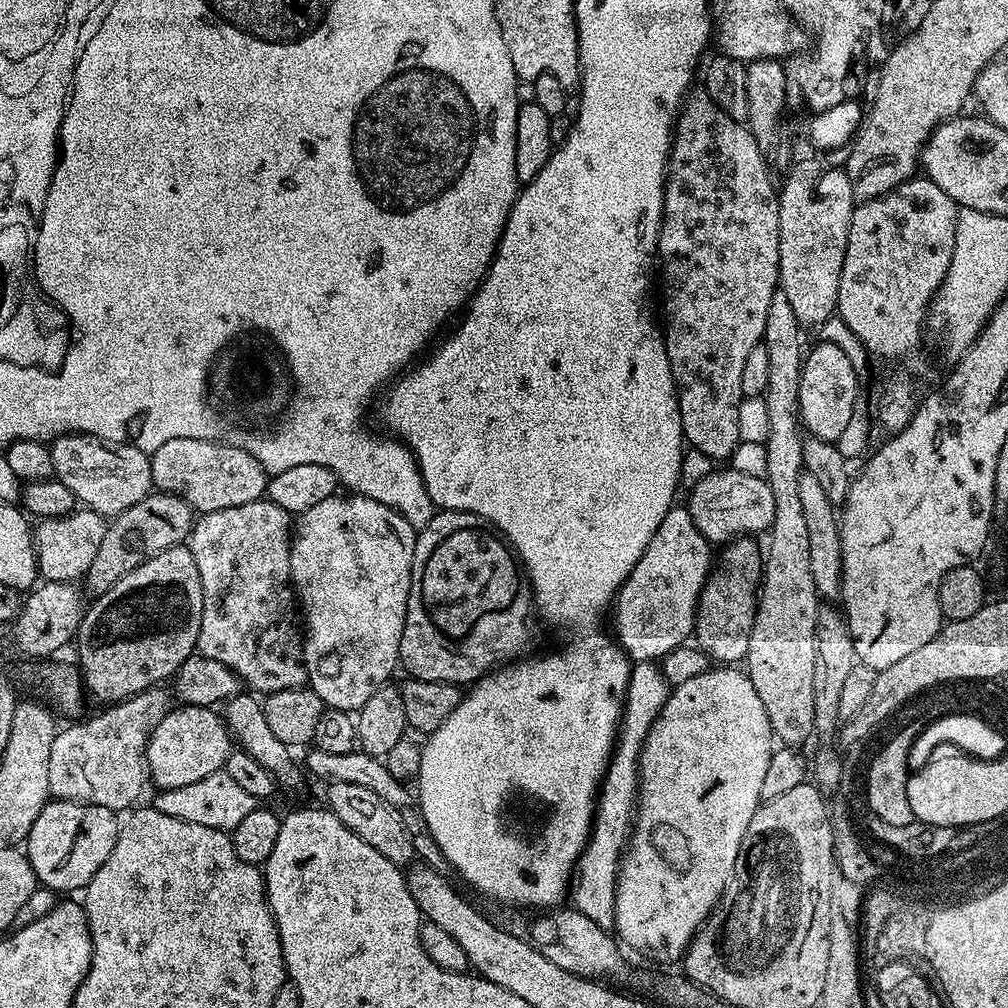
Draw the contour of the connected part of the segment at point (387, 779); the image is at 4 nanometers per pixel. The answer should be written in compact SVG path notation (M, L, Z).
M312 750L308 756L308 768L318 779L324 780L323 782L350 782L354 786L374 790L374 794L378 794L378 798L382 798L382 802L386 802L386 806L398 810L398 814L402 818L407 843L411 844L413 853L435 872L445 871L444 855L442 850L438 850L432 835L428 833L428 827L423 814L420 813L420 806L413 789L411 792L405 781L394 778L394 774L390 774L390 770L386 770L381 757L371 756L359 750L353 750L346 754L326 754L319 750Z

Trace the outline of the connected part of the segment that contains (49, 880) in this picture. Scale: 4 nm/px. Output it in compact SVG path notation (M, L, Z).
M52 798L42 814L38 814L38 822L34 822L30 830L26 841L26 855L32 863L37 881L45 889L51 889L56 894L72 894L75 888L87 888L102 862L110 858L110 850L114 850L118 833L120 824L117 813L106 806Z

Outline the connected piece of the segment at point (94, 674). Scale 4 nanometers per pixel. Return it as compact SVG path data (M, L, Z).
M191 547L167 548L162 550L162 554L154 554L154 558L142 562L134 570L130 570L125 576L118 578L118 582L114 582L114 586L110 586L110 590L106 590L91 602L93 604L89 603L87 605L84 616L80 619L80 628L76 632L74 641L77 656L75 659L78 661L78 667L82 673L82 683L91 699L93 696L96 700L108 700L104 702L119 702L129 700L131 696L136 696L139 692L145 692L148 688L163 685L165 682L171 681L182 666L182 662L186 662L186 658L190 658L197 651L198 626L202 622L202 578L198 578L198 566L194 562Z

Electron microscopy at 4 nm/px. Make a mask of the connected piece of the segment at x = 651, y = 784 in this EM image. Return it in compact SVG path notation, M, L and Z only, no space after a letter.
M712 666L708 671L688 678L686 682L675 685L669 691L666 704L658 714L654 726L650 726L650 734L646 734L646 742L640 751L640 790L636 797L636 811L630 839L622 853L620 875L616 878L616 901L612 924L616 928L615 935L621 945L633 948L652 960L676 960L683 957L699 928L704 925L704 919L715 912L716 905L724 899L732 883L734 866L740 860L742 838L746 834L746 826L750 826L750 818L754 818L762 801L762 781L770 766L770 758L774 751L774 737L770 718L766 718L766 706L762 706L762 698L758 698L758 690L750 682L747 671L736 666Z

